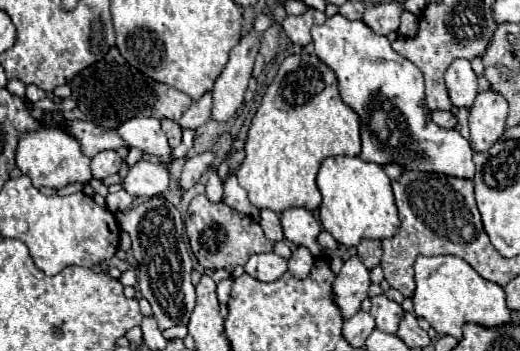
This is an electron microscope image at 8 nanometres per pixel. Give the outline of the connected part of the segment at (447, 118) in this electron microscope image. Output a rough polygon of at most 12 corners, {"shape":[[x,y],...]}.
{"shape":[[451,111],[431,113],[435,125],[453,129],[457,125]]}

